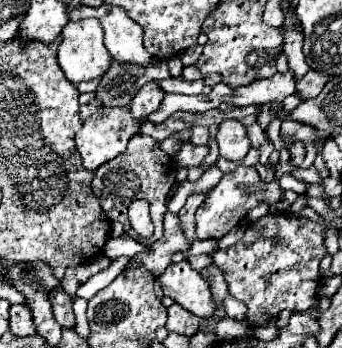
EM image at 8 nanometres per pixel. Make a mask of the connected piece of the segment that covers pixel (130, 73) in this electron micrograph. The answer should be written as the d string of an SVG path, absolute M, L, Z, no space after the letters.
M116 60L110 64L110 70L100 78L96 98L106 106L128 106L134 94L150 80L168 78L166 62L158 62L156 66L142 68L136 64L118 64Z

